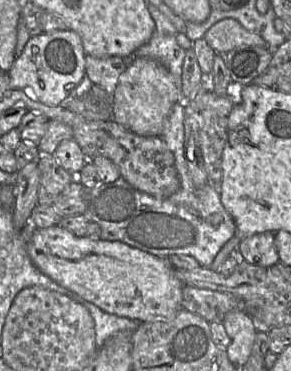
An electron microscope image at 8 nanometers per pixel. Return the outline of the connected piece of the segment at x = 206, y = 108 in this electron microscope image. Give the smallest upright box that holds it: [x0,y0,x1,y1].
[185,91,234,192]

